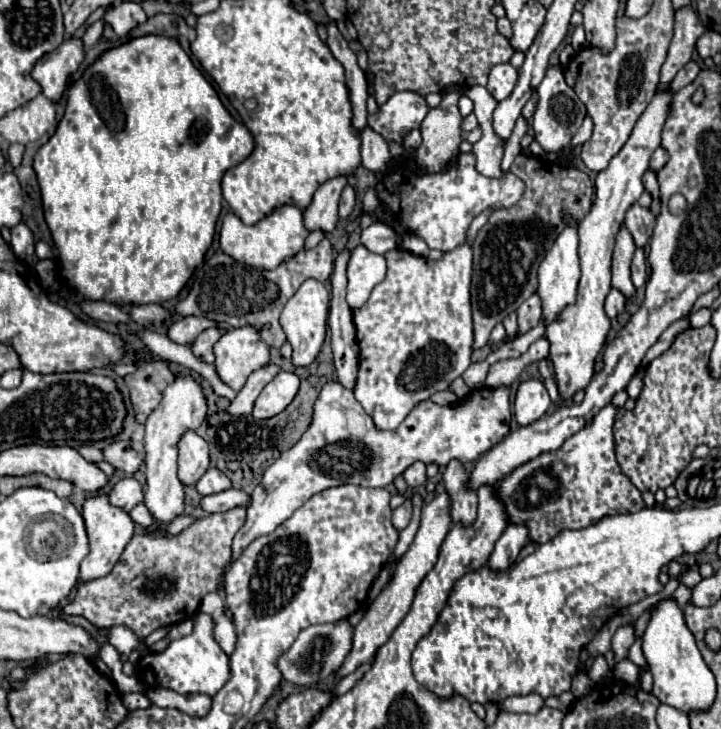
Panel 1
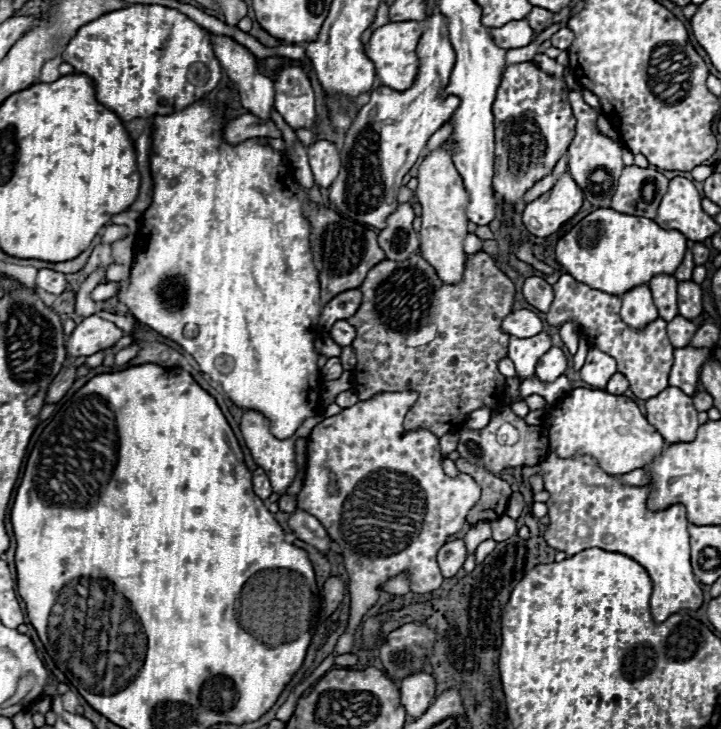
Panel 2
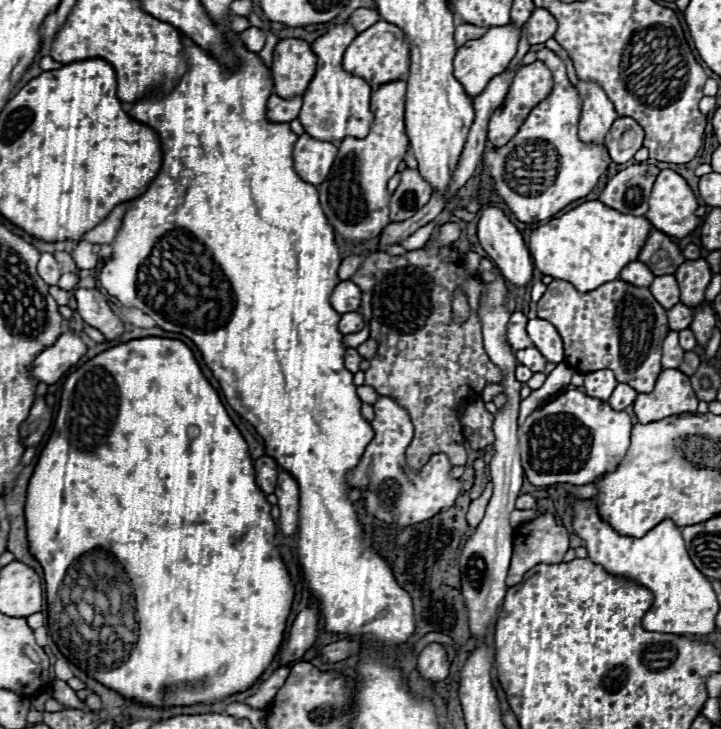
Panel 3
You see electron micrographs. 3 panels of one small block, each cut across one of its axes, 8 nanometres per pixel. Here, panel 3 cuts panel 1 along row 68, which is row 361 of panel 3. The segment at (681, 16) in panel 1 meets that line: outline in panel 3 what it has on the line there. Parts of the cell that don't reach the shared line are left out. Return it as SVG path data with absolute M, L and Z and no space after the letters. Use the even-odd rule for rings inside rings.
M668 332L662 344L662 368L678 368L684 350L678 344L678 332Z

